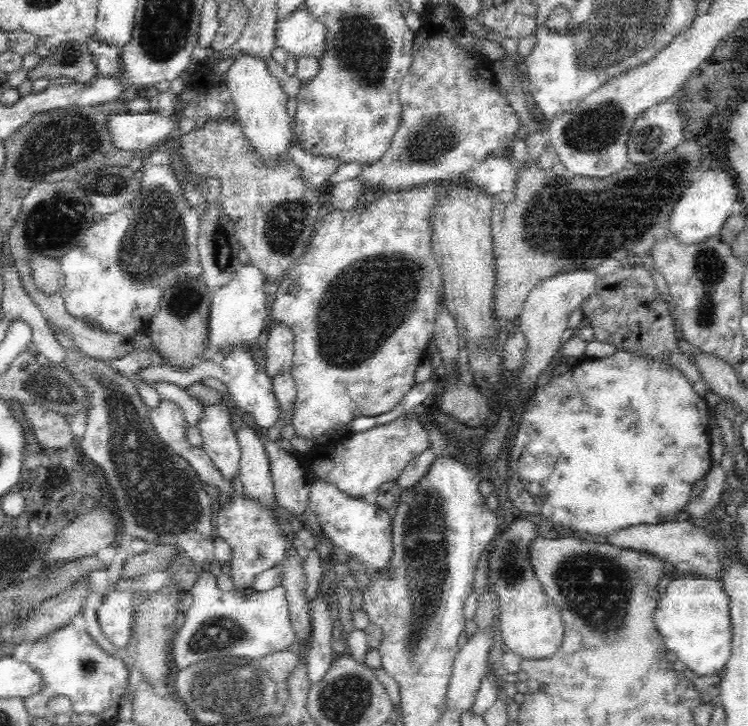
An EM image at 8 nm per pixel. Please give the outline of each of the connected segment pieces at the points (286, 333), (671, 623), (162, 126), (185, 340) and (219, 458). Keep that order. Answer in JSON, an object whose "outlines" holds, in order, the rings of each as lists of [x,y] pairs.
{"outlines":[[[[274,324],[274,328],[266,336],[268,336],[268,344],[264,350],[266,352],[264,372],[272,380],[278,374],[292,372],[294,334],[292,334],[292,328],[288,328],[286,324]]],[[[676,576],[668,584],[666,594],[658,600],[654,614],[654,624],[658,626],[666,648],[672,650],[680,662],[686,664],[698,676],[722,674],[732,656],[732,616],[730,598],[720,580],[710,580],[704,576]]],[[[114,112],[106,116],[112,144],[126,152],[142,152],[162,146],[170,138],[174,124],[174,116],[160,116],[158,112]]],[[[188,276],[178,278],[176,284],[168,286],[160,298],[160,308],[148,324],[148,334],[154,342],[154,352],[162,356],[166,366],[174,370],[194,368],[200,364],[204,352],[208,350],[208,318],[212,306],[212,294],[204,280],[192,280]]],[[[222,404],[204,406],[198,430],[202,434],[202,450],[220,470],[220,474],[228,482],[240,478],[238,466],[242,452],[238,444],[238,434],[232,430],[232,418],[228,408]]]]}

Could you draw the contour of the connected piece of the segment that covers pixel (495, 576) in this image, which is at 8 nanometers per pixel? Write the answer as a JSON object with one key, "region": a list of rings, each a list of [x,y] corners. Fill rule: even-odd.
{"region":[[[516,518],[498,538],[492,542],[488,572],[490,586],[500,604],[498,610],[498,638],[504,650],[518,654],[522,660],[546,660],[558,652],[564,642],[564,620],[558,614],[556,606],[550,606],[550,598],[546,596],[536,572],[530,564],[532,544],[542,538],[540,526]]]}

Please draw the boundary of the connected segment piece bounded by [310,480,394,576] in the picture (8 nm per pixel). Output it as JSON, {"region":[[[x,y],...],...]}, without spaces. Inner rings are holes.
{"region":[[[320,480],[310,482],[310,510],[314,512],[322,534],[330,540],[336,552],[344,552],[348,556],[358,556],[364,560],[364,566],[372,574],[388,574],[392,560],[392,536],[394,524],[388,516],[388,510],[382,510],[372,498],[352,498],[340,492],[334,484],[326,484]]]}

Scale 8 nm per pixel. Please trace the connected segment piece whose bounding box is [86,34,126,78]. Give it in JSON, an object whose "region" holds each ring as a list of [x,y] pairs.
{"region":[[[96,34],[88,38],[86,42],[88,50],[92,52],[94,64],[98,66],[98,72],[106,78],[120,78],[126,68],[122,62],[122,50],[118,46],[110,46],[106,42],[102,42]]]}

